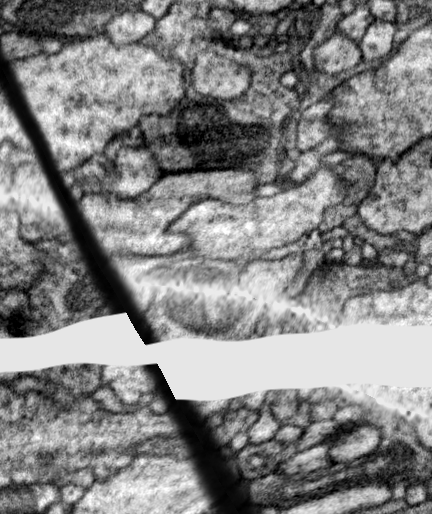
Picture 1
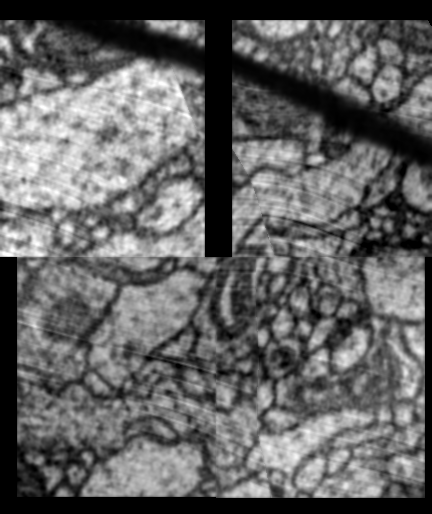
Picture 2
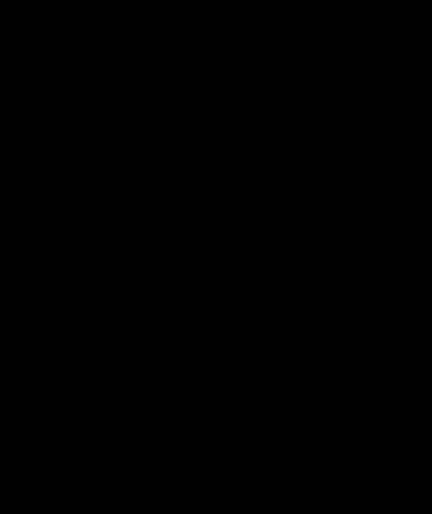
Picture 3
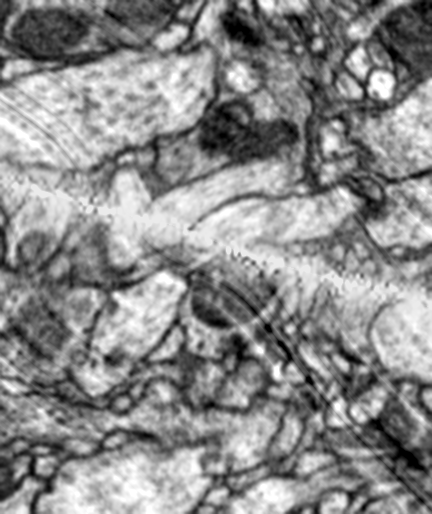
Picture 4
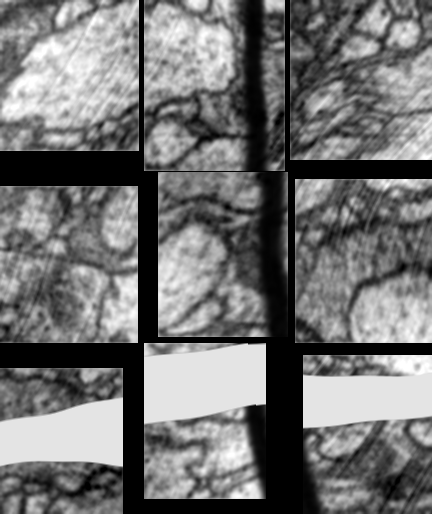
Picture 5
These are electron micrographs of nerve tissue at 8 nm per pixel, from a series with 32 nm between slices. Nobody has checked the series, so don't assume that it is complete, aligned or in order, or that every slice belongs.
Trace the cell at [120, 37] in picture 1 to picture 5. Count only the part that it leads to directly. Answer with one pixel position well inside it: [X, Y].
[199, 0]

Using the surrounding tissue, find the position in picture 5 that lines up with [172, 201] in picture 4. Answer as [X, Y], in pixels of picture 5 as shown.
[220, 148]

